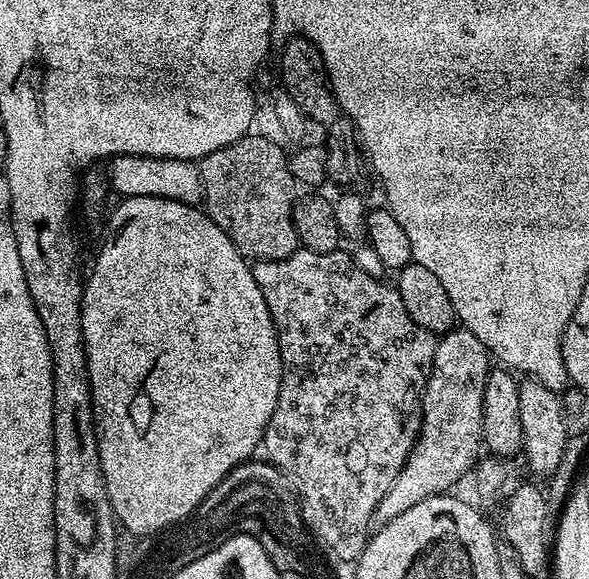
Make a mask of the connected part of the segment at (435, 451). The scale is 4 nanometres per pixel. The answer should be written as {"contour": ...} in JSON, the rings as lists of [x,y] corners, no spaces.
{"contour":[[[455,329],[438,339],[432,373],[422,393],[422,428],[418,440],[404,469],[396,473],[396,481],[392,481],[388,493],[380,497],[380,505],[376,505],[370,518],[371,532],[384,529],[388,521],[400,517],[412,505],[420,505],[420,501],[434,495],[447,494],[454,489],[450,487],[473,472],[484,447],[484,385],[491,369],[491,352],[471,331]]]}

